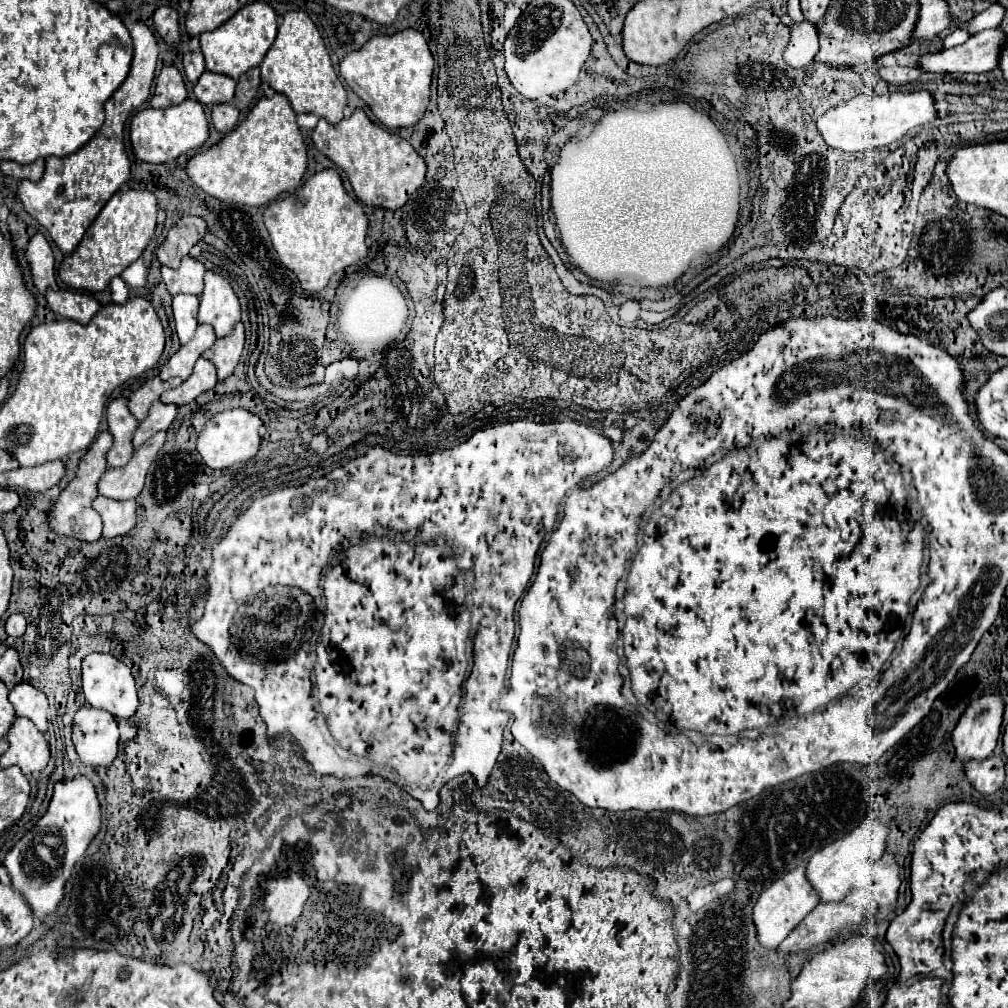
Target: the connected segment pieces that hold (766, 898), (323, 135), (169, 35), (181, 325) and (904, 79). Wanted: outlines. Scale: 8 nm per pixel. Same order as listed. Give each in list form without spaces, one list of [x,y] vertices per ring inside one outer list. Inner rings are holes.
[[[797,867],[795,871],[785,873],[781,879],[777,879],[769,889],[765,889],[755,907],[753,907],[753,923],[757,929],[759,945],[773,951],[781,945],[781,941],[817,907],[819,899],[815,899],[815,891],[811,891],[811,885],[805,877],[805,867]]]
[[[355,109],[349,119],[343,119],[337,125],[321,119],[313,129],[311,139],[321,153],[325,153],[337,167],[345,169],[357,199],[365,205],[393,211],[401,209],[409,197],[425,183],[427,163],[413,149],[413,145],[401,135],[373,123],[363,109]]]
[[[165,5],[159,7],[153,15],[153,23],[157,25],[157,33],[163,37],[163,41],[171,47],[177,47],[181,41],[181,33],[179,33],[179,15],[173,7]]]
[[[175,295],[173,297],[173,317],[175,317],[175,329],[177,329],[181,345],[189,343],[191,335],[195,335],[195,329],[199,325],[197,313],[199,313],[197,295]]]
[[[891,65],[891,67],[883,67],[879,69],[879,77],[889,81],[889,83],[895,83],[895,85],[903,85],[903,83],[911,83],[911,81],[917,81],[921,75],[919,69],[915,67],[901,67],[901,65]]]

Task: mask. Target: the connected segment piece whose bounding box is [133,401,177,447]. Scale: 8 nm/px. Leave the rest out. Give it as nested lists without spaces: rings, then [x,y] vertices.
[[[155,401],[151,405],[149,417],[145,421],[139,423],[135,435],[133,435],[133,443],[135,447],[141,447],[149,437],[153,437],[157,431],[167,431],[171,427],[171,423],[177,417],[177,405],[167,405],[161,401]]]

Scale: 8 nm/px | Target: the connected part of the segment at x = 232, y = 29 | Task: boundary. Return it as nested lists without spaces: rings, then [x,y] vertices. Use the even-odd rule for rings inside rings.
[[[265,1],[247,3],[221,27],[201,35],[201,51],[205,55],[205,67],[207,67],[207,71],[223,73],[233,79],[239,79],[243,73],[247,73],[251,67],[257,67],[263,61],[263,57],[269,51],[269,47],[273,45],[275,37],[277,37],[275,11]]]

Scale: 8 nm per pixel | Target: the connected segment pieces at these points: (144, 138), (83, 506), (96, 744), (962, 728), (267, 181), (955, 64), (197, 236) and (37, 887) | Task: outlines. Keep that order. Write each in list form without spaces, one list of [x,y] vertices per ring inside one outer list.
[[[185,99],[181,105],[165,109],[143,109],[131,121],[131,145],[141,161],[173,161],[179,155],[201,149],[209,139],[209,121],[205,117],[203,105],[193,99]]]
[[[101,431],[99,437],[89,447],[89,451],[85,453],[85,457],[81,459],[75,479],[65,487],[65,491],[59,495],[59,499],[51,511],[51,527],[57,533],[71,535],[81,541],[97,541],[101,537],[103,523],[101,523],[101,515],[95,515],[93,499],[99,495],[97,483],[99,483],[101,475],[107,471],[107,451],[111,449],[111,445],[113,445],[113,435],[109,431]]]
[[[93,707],[79,709],[73,719],[73,745],[85,765],[109,767],[119,751],[117,721]]]
[[[991,695],[971,701],[951,735],[957,759],[963,765],[969,761],[987,759],[997,745],[1001,721],[1003,699]]]
[[[275,93],[275,97],[261,97],[255,107],[249,111],[249,115],[237,125],[235,131],[227,133],[217,145],[213,145],[207,151],[197,153],[187,163],[187,173],[193,179],[197,187],[201,187],[207,195],[217,197],[227,203],[239,203],[239,205],[253,205],[261,207],[283,193],[293,193],[297,187],[303,185],[303,177],[307,171],[307,147],[303,141],[303,135],[297,125],[297,117],[289,105],[289,99],[283,93]]]
[[[987,29],[971,35],[963,45],[923,55],[919,67],[933,73],[985,73],[999,67],[1001,49],[1007,43],[1005,31]]]
[[[183,217],[165,237],[161,247],[157,249],[157,259],[161,265],[179,267],[181,259],[189,253],[189,249],[203,239],[207,233],[207,223],[201,217]]]
[[[85,777],[63,779],[55,783],[53,799],[49,803],[47,813],[21,841],[13,845],[13,849],[7,853],[3,861],[3,865],[9,871],[13,889],[25,897],[37,923],[43,923],[45,917],[59,909],[73,867],[83,857],[99,829],[101,803],[97,799],[93,783]]]

